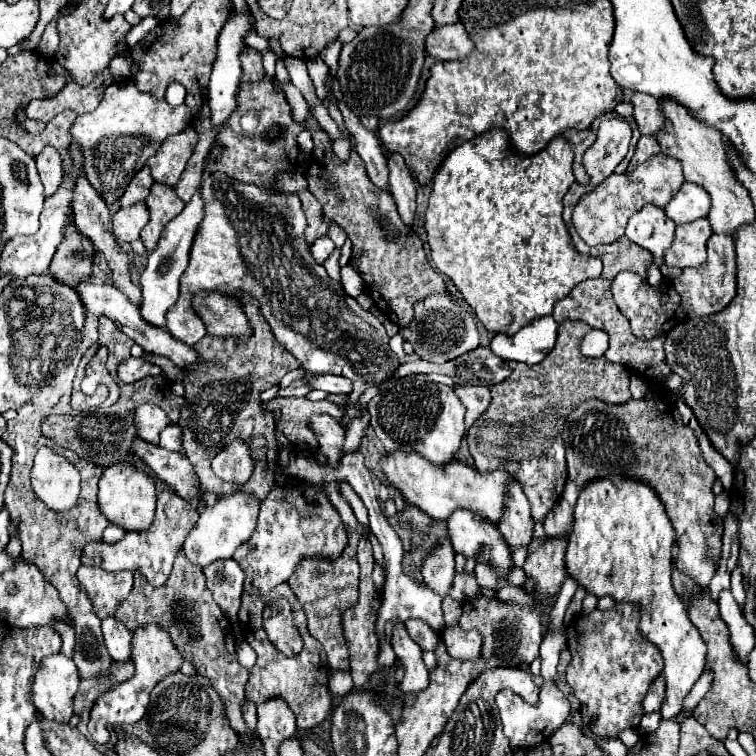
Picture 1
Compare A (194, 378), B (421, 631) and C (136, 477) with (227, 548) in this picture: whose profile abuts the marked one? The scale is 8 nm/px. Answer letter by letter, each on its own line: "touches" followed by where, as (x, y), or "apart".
A: touches (249, 492)
B: apart
C: apart

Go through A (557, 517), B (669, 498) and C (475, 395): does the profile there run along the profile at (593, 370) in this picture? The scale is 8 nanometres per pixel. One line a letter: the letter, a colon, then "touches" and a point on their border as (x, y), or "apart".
A: touches (545, 517)
B: touches (566, 424)
C: touches (485, 409)

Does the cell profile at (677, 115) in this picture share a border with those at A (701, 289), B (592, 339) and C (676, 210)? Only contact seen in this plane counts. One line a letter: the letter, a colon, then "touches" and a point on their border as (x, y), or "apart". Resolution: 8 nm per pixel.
A: touches (723, 234)
B: apart
C: touches (706, 191)

